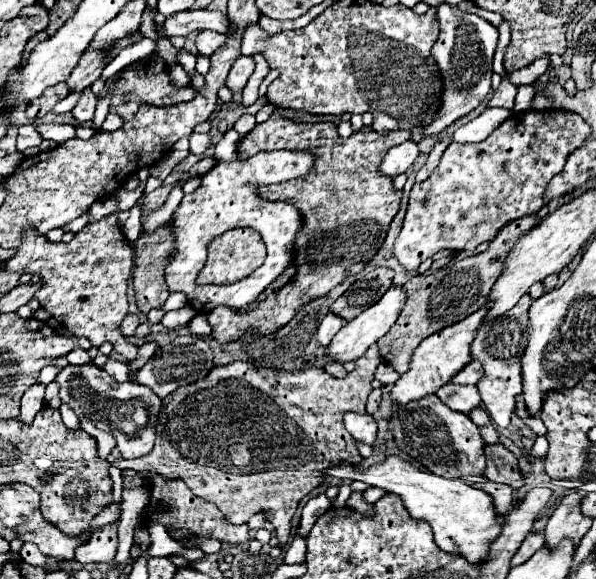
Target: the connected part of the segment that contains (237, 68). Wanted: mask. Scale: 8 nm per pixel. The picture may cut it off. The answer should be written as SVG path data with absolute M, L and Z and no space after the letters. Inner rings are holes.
M241 55L241 57L233 63L233 67L231 67L231 71L229 71L229 77L227 77L227 87L233 91L233 97L237 97L237 93L241 93L241 89L245 87L247 79L249 79L251 73L253 73L253 69L255 69L253 57Z

